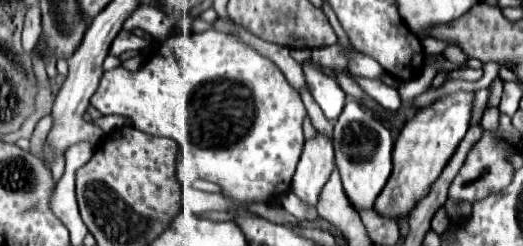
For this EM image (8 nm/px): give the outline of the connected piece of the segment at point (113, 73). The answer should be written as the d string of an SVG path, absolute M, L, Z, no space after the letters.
M213 28L181 38L181 42L179 36L169 36L161 42L157 54L137 72L125 70L123 66L103 72L91 104L101 114L131 118L133 126L147 134L167 136L179 144L189 144L199 176L219 184L223 194L237 202L263 202L275 192L277 196L287 192L305 144L301 126L307 110L300 94L287 84L277 64L255 52L249 44L239 42L235 36Z

